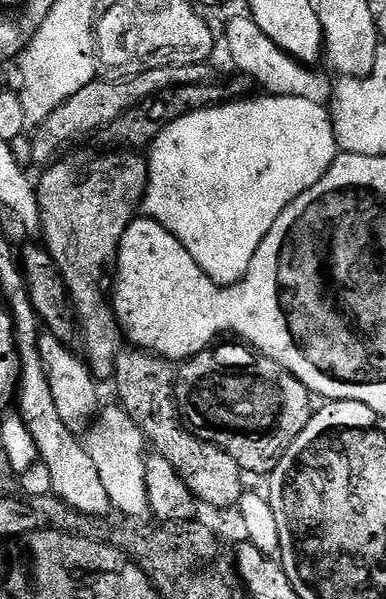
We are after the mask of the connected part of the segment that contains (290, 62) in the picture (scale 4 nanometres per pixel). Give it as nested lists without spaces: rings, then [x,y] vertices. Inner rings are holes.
[[[248,16],[233,18],[229,22],[229,27],[225,30],[225,42],[229,45],[229,54],[233,57],[233,62],[238,66],[240,73],[244,77],[257,82],[262,86],[266,95],[275,98],[298,98],[299,100],[311,100],[311,104],[319,104],[328,107],[333,100],[334,83],[329,82],[328,73],[320,74],[313,70],[312,65],[298,62],[283,48],[275,44]]]

